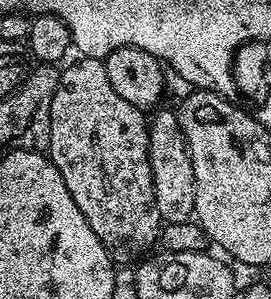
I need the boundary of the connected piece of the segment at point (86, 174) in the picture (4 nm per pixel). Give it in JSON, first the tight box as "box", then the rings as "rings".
{"box":[46,56,162,264],"rings":[[[80,56],[75,60],[73,66],[65,65],[60,70],[58,88],[50,104],[50,140],[46,154],[58,168],[62,180],[66,180],[74,204],[78,204],[82,216],[86,216],[86,224],[94,228],[94,236],[98,236],[117,263],[132,264],[143,259],[153,249],[152,245],[157,245],[162,229],[148,155],[149,119],[145,111],[134,108],[134,104],[114,92],[101,59]]]}

